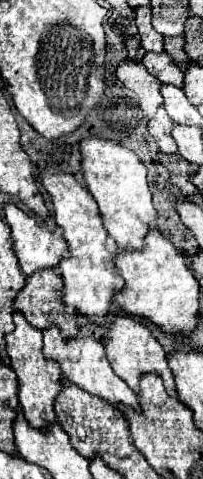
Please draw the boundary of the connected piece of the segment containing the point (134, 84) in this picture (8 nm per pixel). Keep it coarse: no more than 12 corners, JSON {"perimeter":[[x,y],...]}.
{"perimeter":[[132,60],[120,62],[116,78],[138,94],[152,116],[162,106],[160,82]]}

